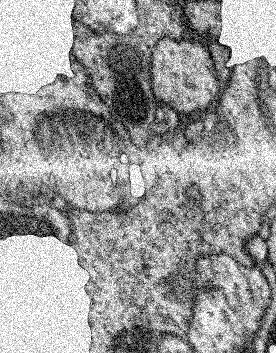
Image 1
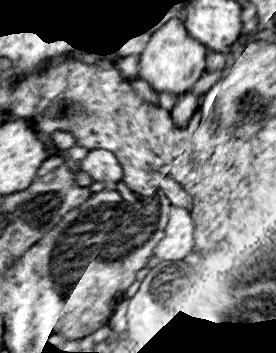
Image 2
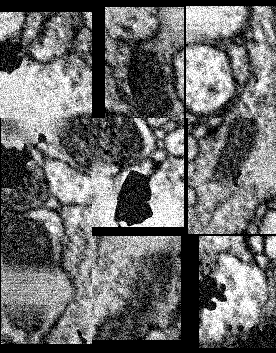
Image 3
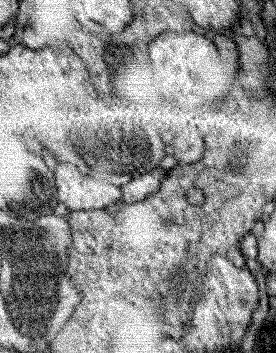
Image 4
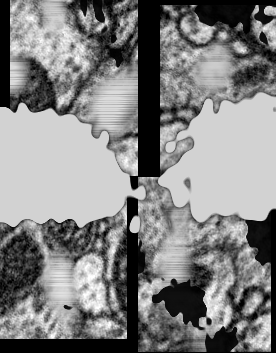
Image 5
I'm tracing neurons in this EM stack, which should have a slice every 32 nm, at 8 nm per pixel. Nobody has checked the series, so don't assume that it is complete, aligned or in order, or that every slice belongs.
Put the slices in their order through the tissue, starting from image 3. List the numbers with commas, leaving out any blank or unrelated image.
3, 4, 1, 2, 5

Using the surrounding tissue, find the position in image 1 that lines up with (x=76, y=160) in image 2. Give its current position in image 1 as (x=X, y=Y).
(x=170, y=140)

